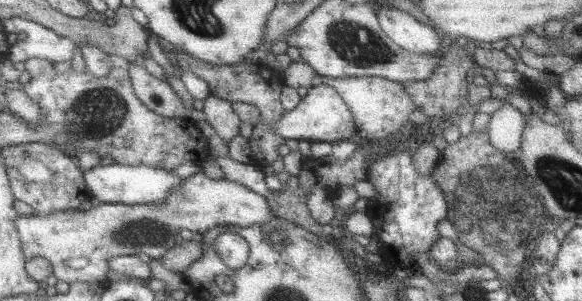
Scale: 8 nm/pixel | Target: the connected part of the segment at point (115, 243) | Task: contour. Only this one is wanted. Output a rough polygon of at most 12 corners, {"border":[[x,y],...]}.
{"border":[[198,171],[162,205],[18,216],[27,259],[68,285],[160,260],[188,229],[271,223],[266,196]]}

